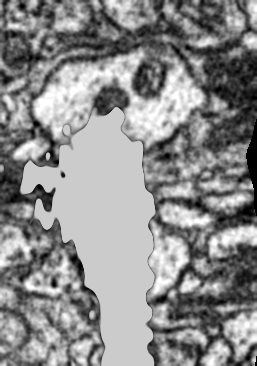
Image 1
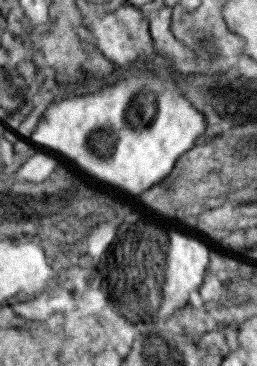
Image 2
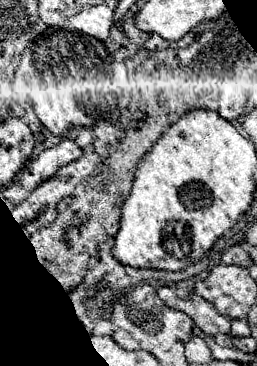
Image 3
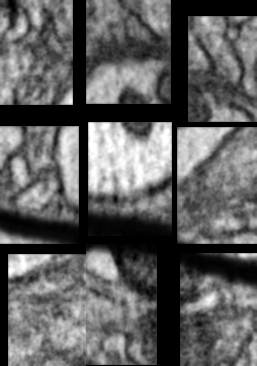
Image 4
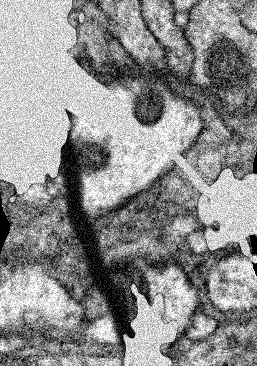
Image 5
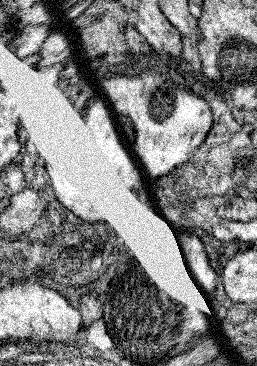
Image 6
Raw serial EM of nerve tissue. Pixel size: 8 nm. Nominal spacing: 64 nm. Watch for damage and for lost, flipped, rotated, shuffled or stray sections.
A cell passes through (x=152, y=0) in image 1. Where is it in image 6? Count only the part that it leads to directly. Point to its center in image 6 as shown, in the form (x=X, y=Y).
(x=151, y=22)

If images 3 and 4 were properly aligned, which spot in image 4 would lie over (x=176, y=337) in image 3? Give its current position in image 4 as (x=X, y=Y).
(x=252, y=32)

